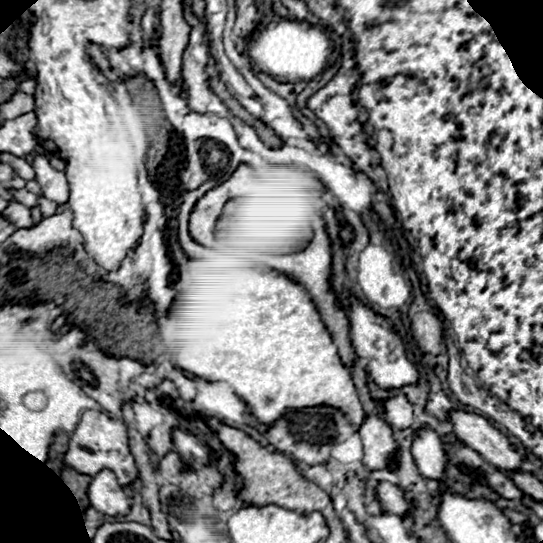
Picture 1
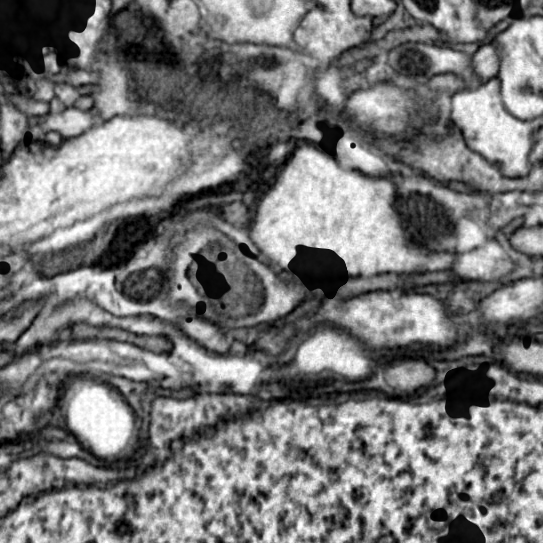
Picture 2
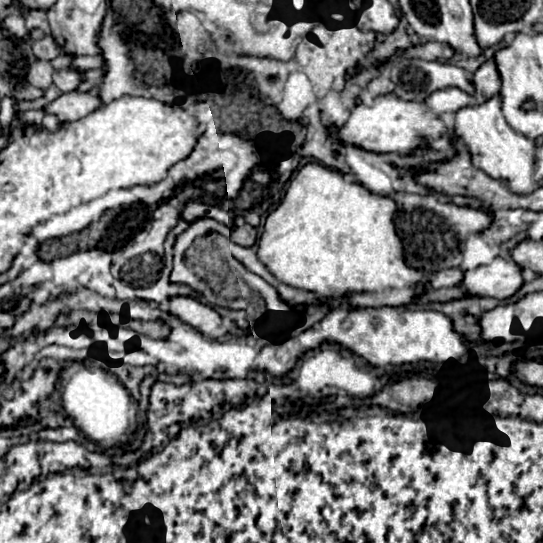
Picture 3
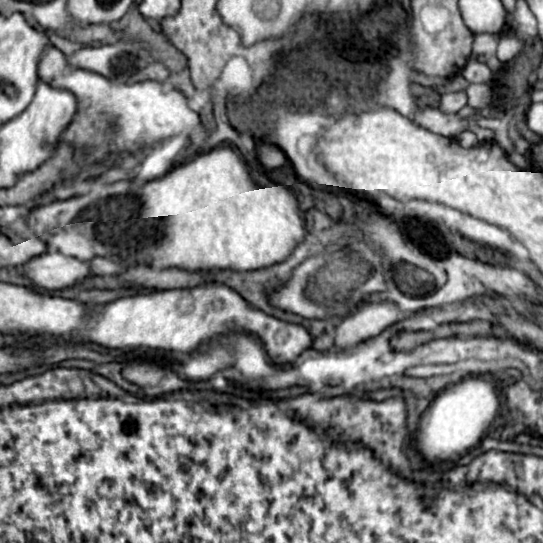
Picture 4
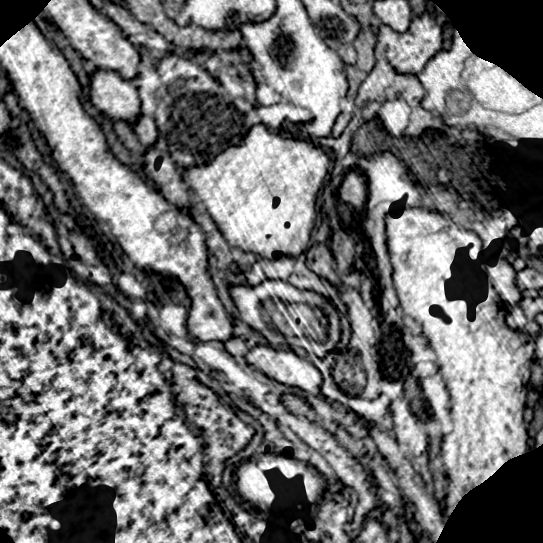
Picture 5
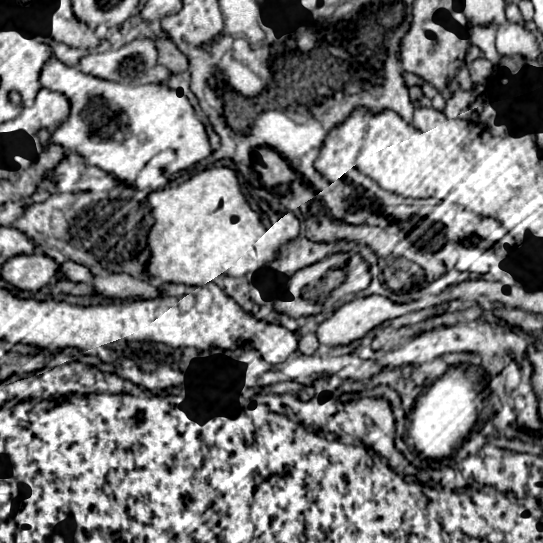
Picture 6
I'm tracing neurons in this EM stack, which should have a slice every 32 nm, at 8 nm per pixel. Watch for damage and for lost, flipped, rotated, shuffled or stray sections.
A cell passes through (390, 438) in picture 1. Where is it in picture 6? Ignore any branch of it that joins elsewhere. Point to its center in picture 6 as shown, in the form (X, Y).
(25, 273)

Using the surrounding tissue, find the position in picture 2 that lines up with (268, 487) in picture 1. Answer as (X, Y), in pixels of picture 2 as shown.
(449, 149)

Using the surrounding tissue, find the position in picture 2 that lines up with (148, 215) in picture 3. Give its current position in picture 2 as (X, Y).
(152, 231)

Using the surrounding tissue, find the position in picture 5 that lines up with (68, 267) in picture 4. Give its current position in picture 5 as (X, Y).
(129, 106)

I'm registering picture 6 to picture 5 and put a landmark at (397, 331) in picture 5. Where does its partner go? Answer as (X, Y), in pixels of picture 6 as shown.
(416, 215)

